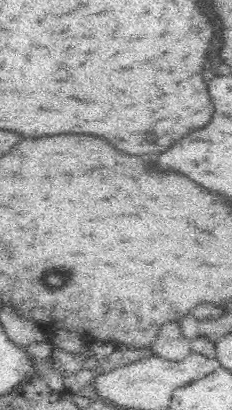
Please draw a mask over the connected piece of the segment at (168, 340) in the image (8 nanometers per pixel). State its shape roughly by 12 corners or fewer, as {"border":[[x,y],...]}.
{"border":[[174,321],[160,328],[153,354],[178,362],[191,340]]}

